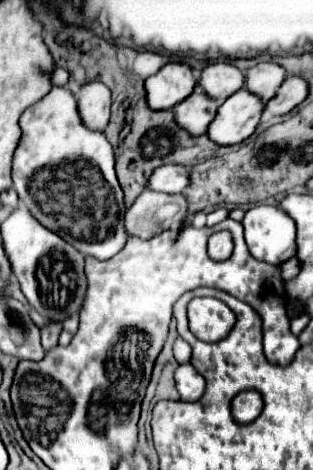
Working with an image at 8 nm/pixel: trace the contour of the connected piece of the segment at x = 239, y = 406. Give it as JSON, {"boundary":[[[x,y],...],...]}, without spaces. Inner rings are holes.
{"boundary":[[[243,391],[231,402],[231,411],[239,423],[250,423],[261,413],[263,399],[257,391]]]}

